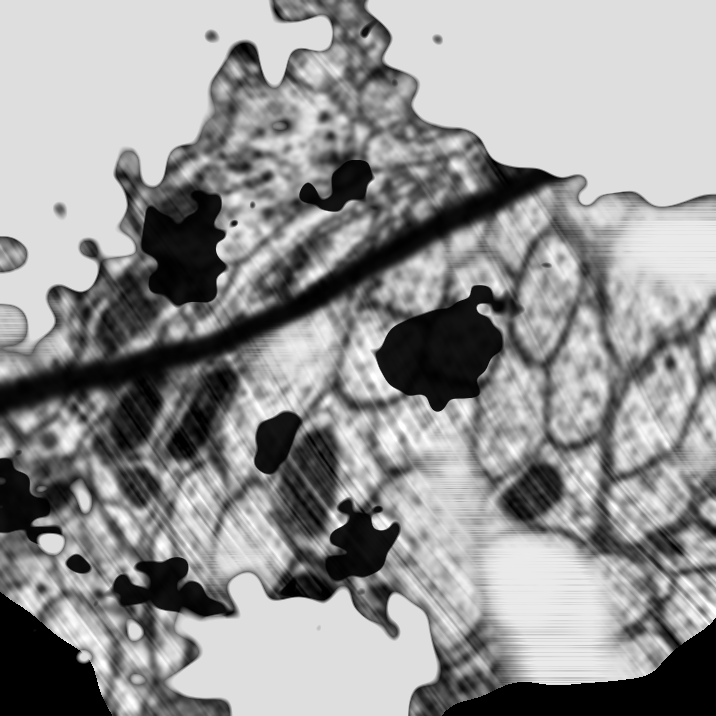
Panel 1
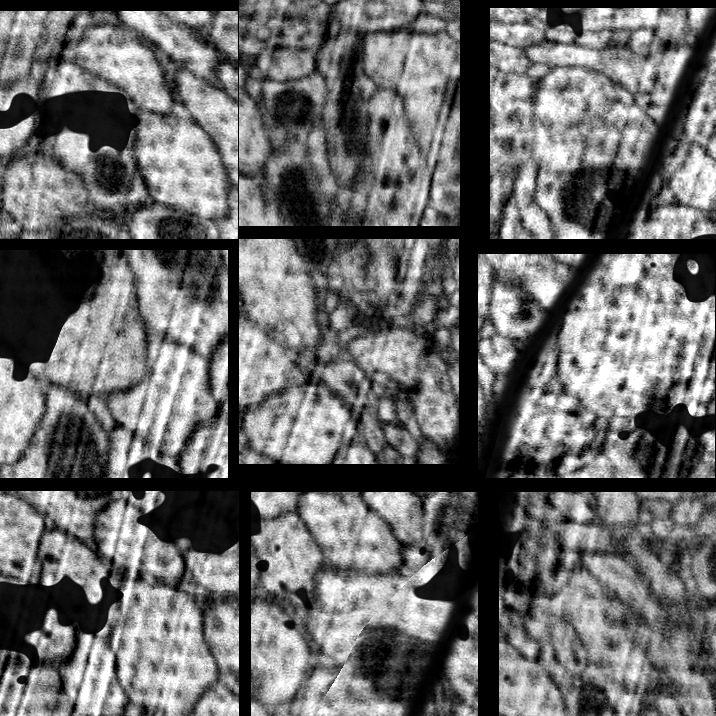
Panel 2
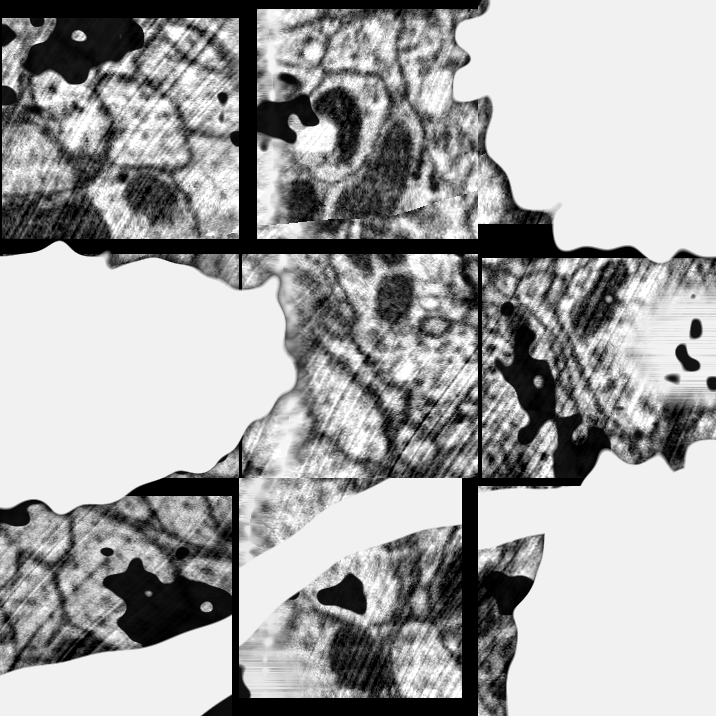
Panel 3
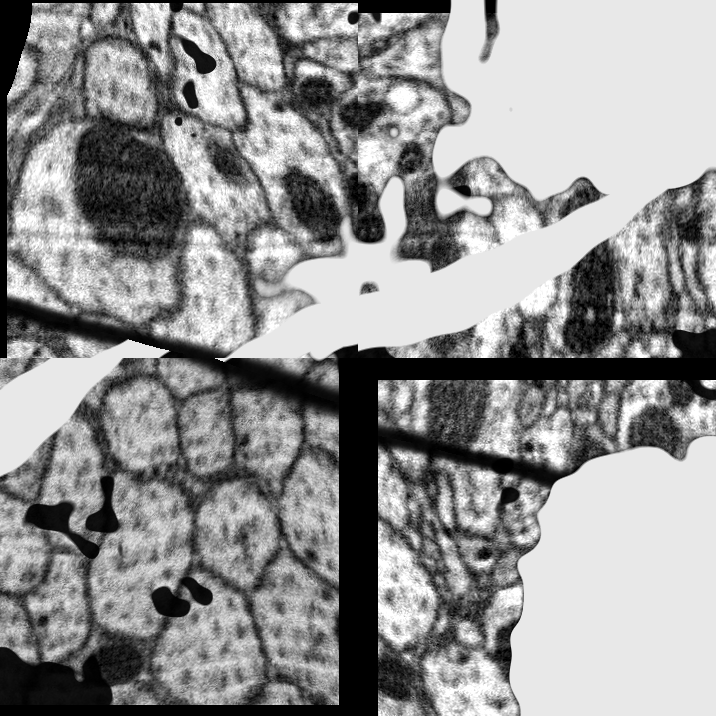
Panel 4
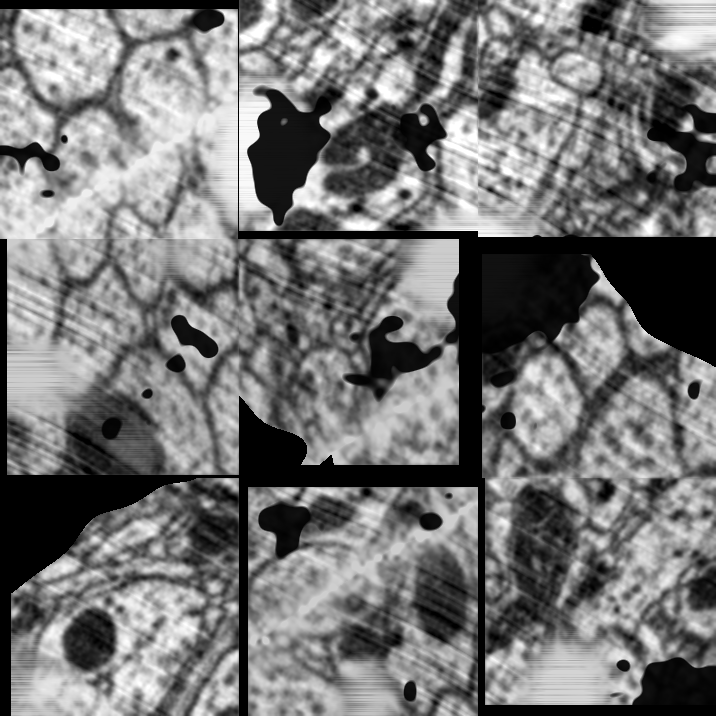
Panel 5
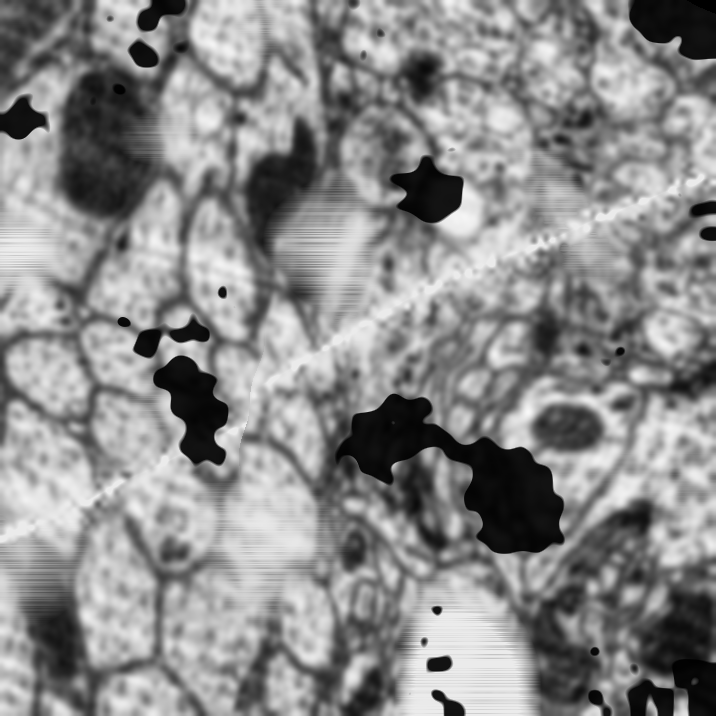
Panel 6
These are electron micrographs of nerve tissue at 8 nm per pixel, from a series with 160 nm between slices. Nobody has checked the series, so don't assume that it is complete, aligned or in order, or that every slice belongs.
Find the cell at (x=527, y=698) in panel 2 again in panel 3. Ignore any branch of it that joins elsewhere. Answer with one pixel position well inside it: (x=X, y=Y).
(x=421, y=672)

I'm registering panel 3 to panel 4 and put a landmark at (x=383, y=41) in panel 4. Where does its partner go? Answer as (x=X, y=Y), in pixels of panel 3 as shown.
(x=337, y=35)

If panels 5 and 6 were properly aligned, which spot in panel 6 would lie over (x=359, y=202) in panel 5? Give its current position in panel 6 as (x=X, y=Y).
(x=369, y=293)

